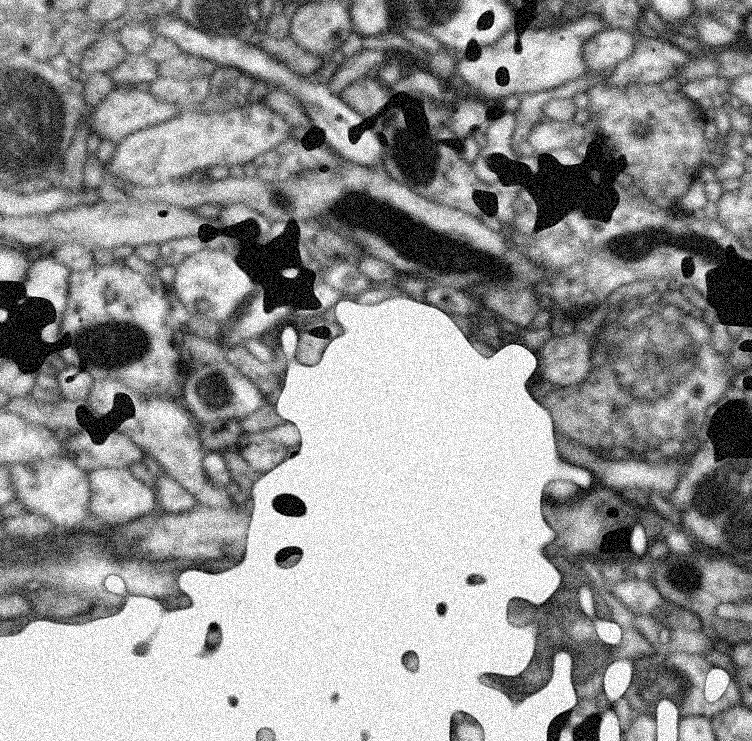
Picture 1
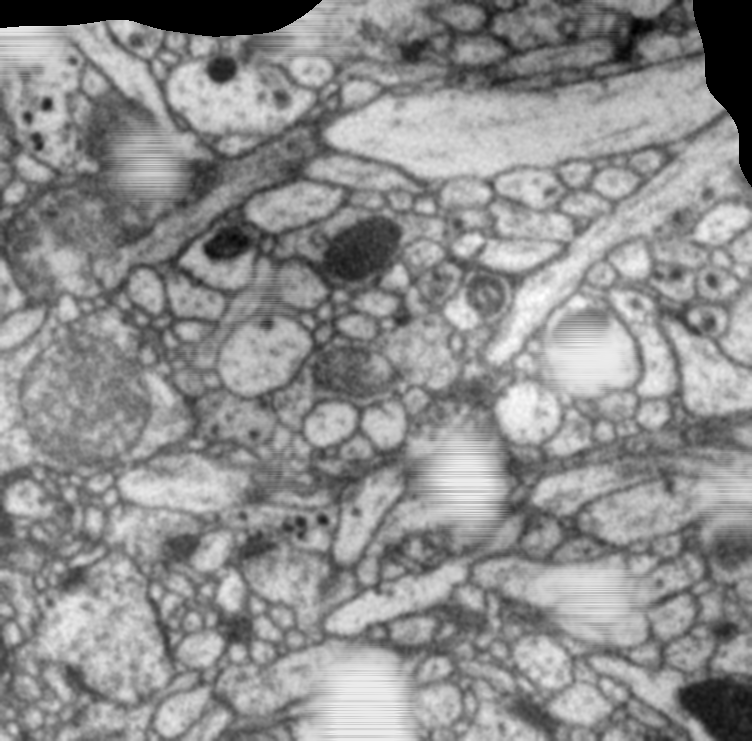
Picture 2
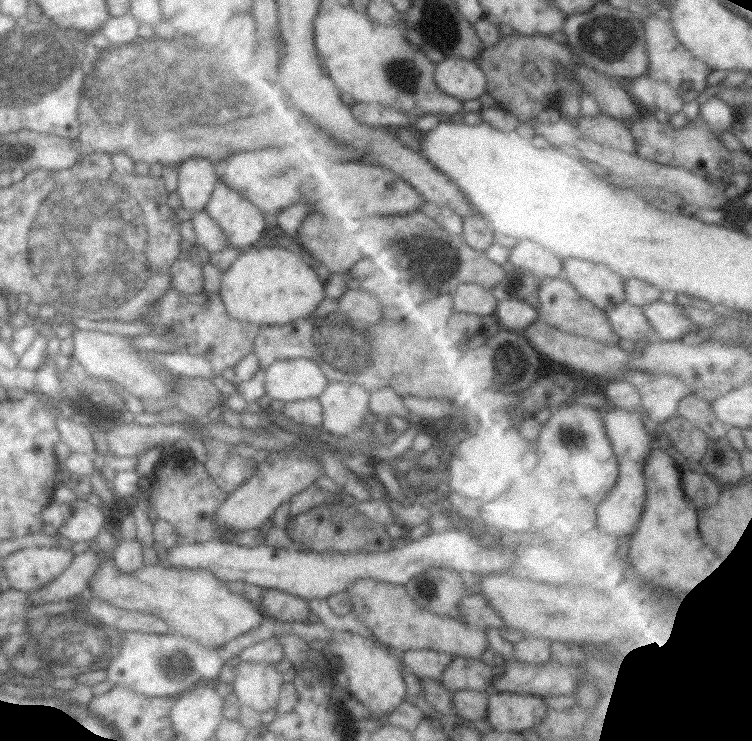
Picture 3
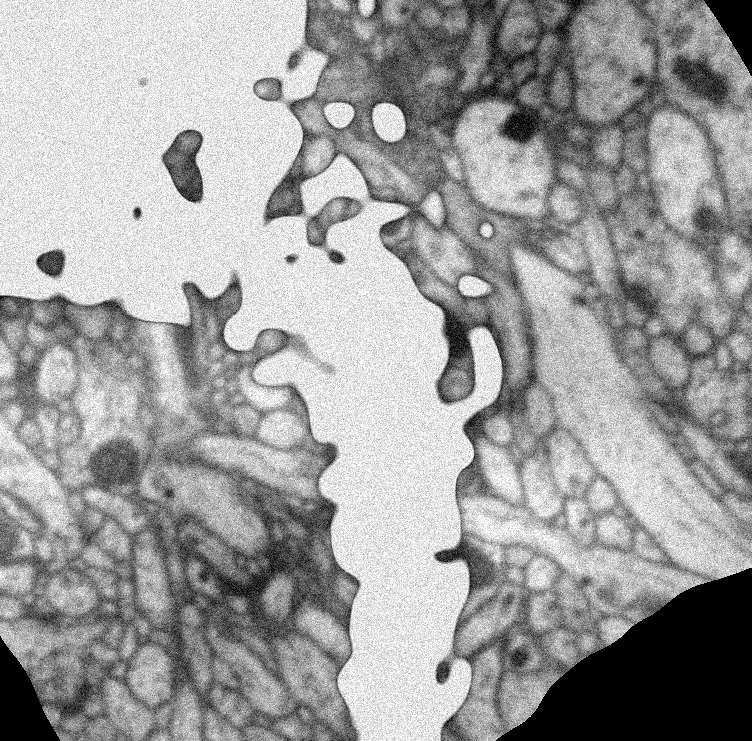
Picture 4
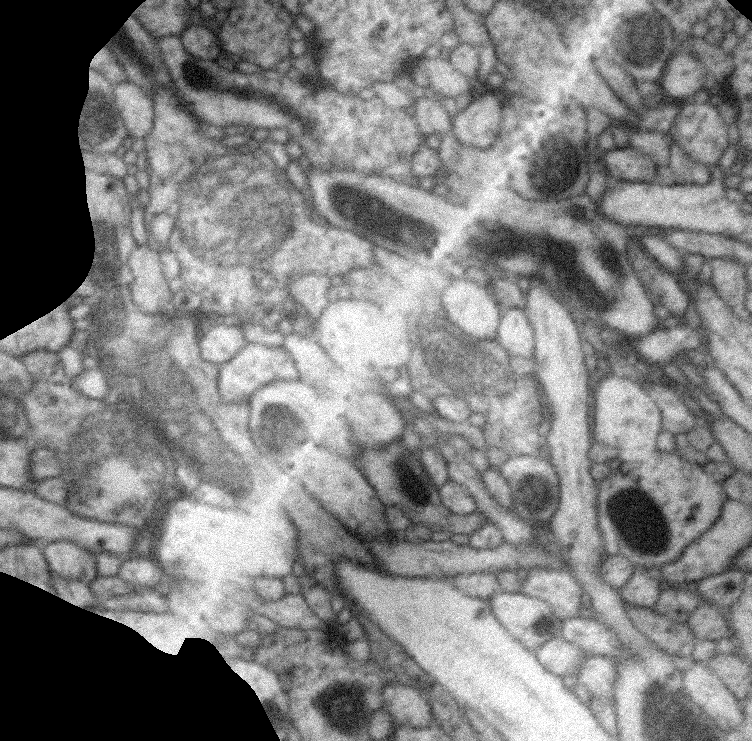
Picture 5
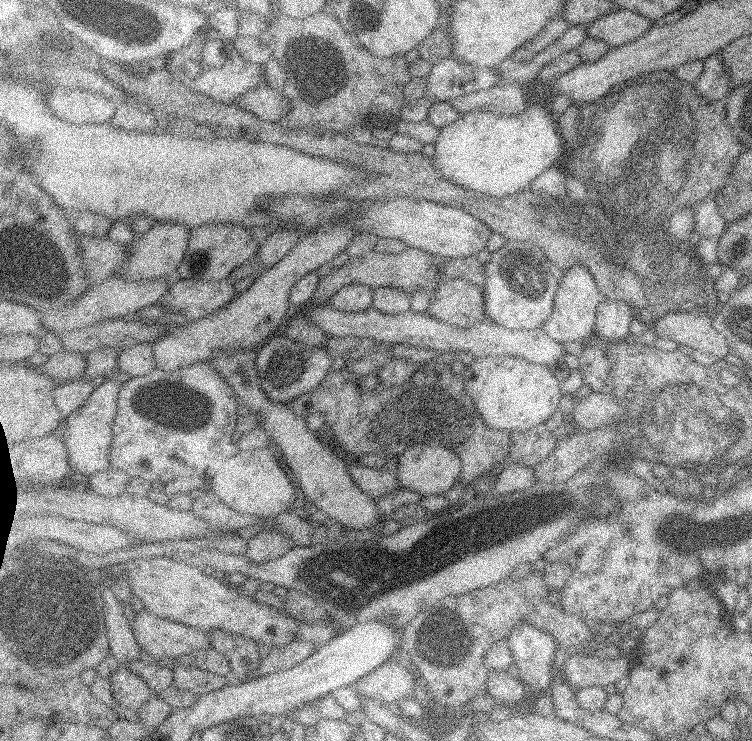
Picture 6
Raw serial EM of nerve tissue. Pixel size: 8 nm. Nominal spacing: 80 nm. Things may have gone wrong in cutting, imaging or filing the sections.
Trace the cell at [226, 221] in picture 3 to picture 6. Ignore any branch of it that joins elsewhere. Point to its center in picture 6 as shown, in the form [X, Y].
[576, 308]

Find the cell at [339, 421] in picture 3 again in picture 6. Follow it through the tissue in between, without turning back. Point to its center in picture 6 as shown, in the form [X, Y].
[379, 484]

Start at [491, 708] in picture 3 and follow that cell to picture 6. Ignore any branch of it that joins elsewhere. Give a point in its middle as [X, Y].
[131, 691]

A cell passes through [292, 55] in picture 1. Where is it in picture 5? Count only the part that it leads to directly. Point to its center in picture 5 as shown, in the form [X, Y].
[686, 168]

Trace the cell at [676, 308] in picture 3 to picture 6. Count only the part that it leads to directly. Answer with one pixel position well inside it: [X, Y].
[103, 261]

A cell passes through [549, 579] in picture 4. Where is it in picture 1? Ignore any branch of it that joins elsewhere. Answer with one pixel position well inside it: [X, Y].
[77, 385]

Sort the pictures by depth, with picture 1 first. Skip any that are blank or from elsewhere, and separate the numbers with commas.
1, 6, 5, 4, 2, 3

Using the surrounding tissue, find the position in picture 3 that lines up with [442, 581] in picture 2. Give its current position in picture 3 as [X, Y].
[323, 574]

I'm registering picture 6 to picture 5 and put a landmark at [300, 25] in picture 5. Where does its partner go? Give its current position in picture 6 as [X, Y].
[749, 619]

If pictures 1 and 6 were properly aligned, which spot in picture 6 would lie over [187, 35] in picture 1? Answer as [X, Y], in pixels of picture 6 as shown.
[205, 714]

